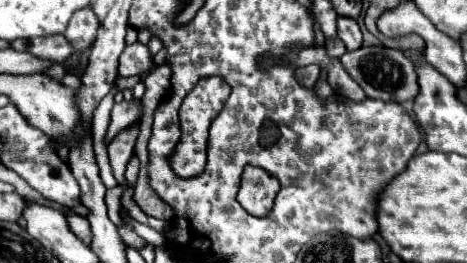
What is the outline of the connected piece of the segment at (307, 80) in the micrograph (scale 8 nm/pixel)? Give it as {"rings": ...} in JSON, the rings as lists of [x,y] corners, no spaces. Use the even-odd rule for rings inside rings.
{"rings":[[[304,66],[298,72],[300,72],[298,78],[302,80],[304,86],[312,86],[318,80],[318,76],[320,76],[320,68],[318,66]]]}

